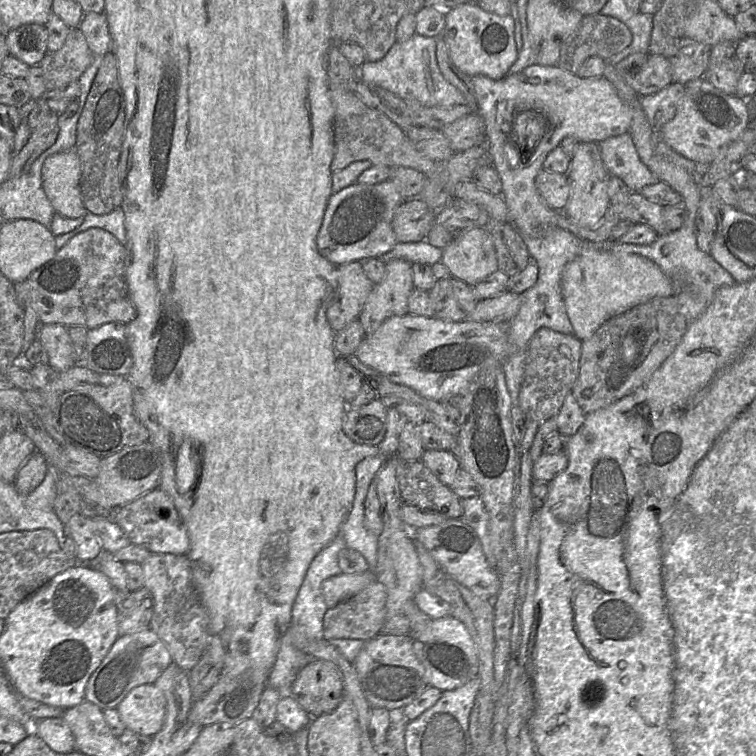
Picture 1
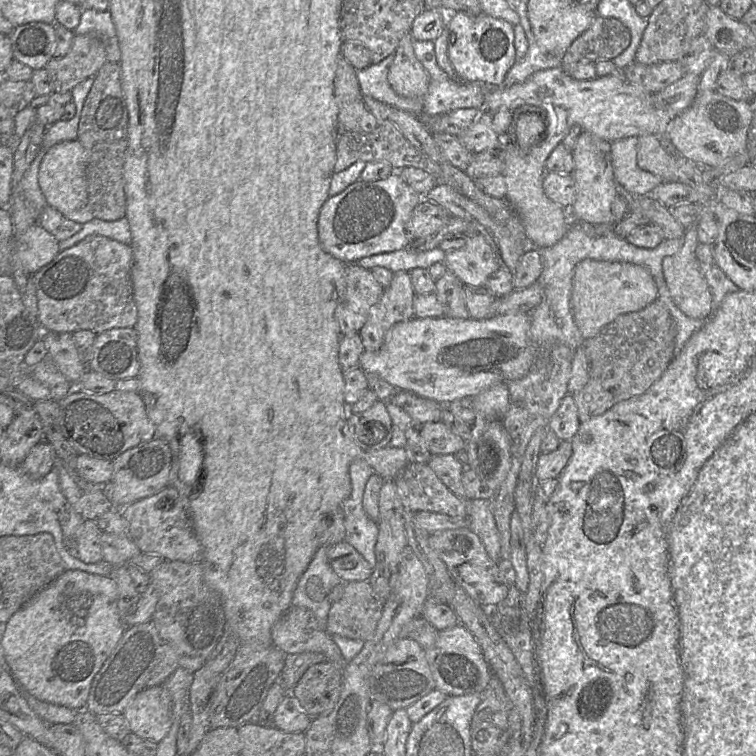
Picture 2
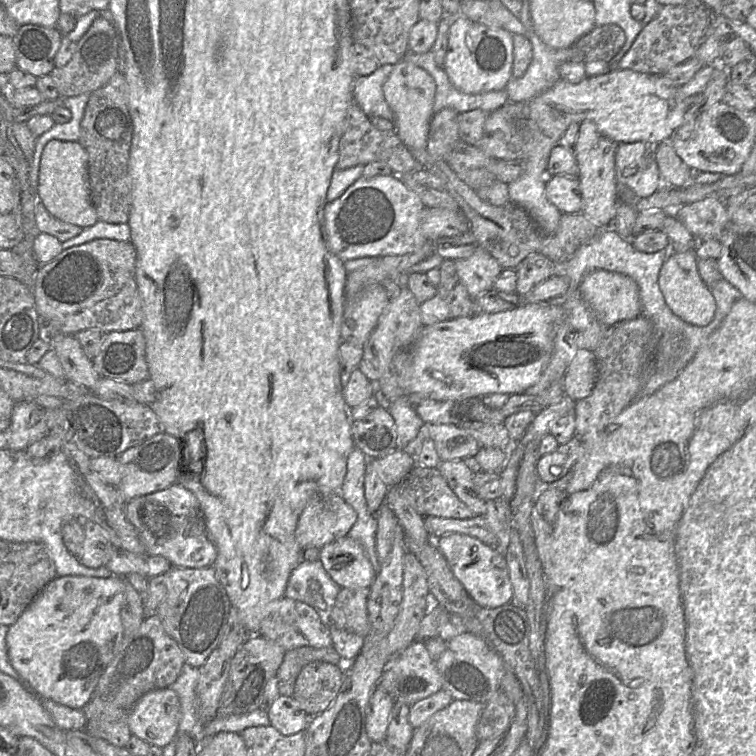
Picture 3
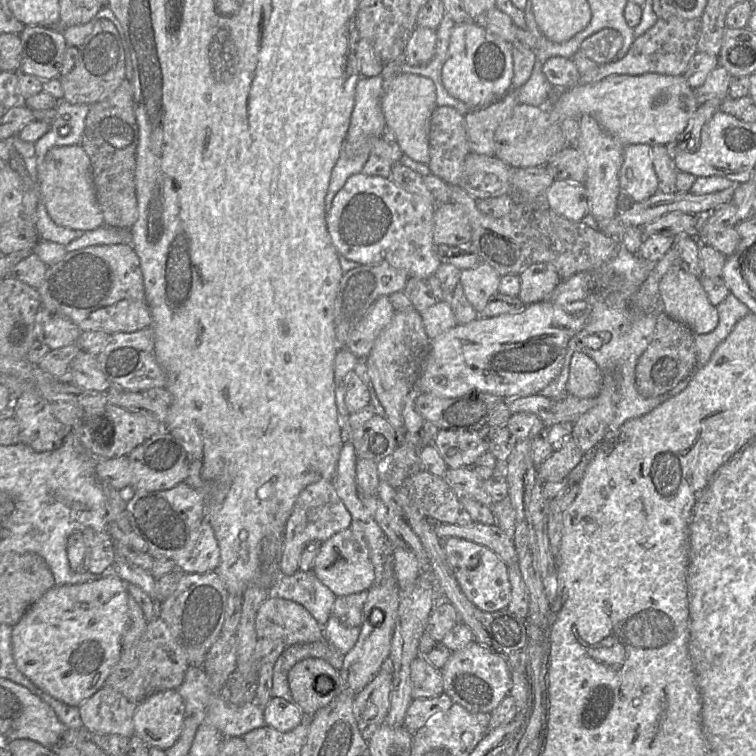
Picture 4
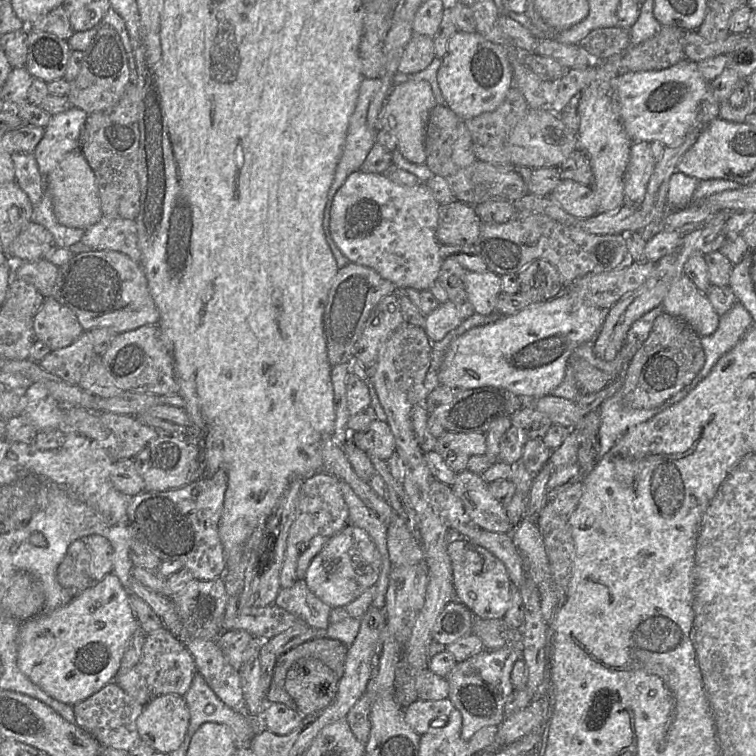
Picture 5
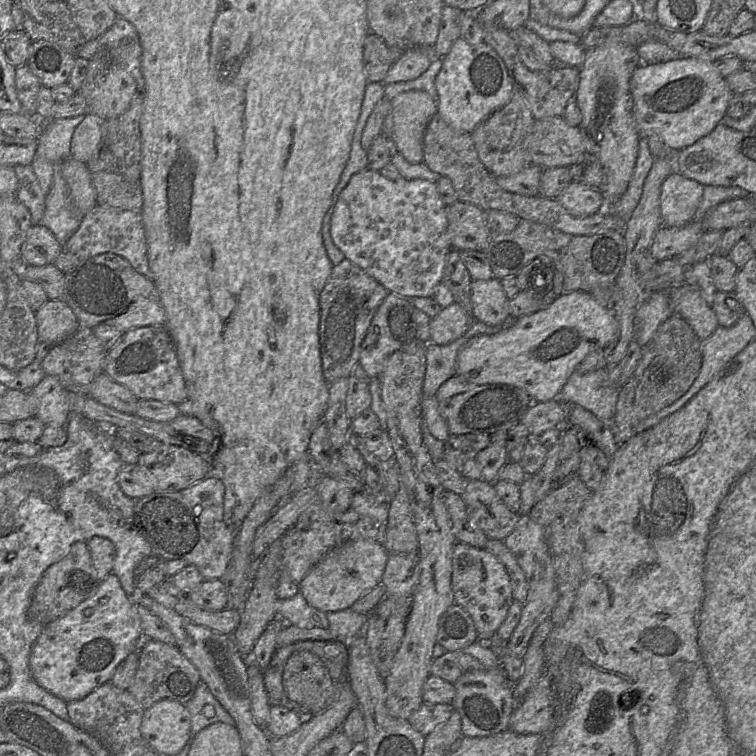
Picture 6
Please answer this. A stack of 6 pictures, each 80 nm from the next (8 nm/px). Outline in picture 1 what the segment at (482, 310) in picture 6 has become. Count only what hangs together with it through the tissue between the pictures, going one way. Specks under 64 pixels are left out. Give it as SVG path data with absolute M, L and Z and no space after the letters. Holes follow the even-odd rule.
M484 227L460 230L456 238L443 248L441 261L452 277L471 286L498 269L493 239Z

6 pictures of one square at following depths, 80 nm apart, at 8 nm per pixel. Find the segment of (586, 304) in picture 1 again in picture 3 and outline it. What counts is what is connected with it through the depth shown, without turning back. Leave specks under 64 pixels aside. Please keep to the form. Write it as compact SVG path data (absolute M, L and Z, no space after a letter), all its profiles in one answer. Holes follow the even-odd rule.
M604 269L594 270L581 282L580 292L604 325L612 326L640 314L638 285L625 274Z

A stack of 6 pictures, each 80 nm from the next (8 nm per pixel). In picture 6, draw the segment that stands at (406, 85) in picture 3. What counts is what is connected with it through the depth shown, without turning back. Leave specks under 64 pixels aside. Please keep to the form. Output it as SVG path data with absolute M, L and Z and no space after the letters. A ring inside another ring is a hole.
M421 90L400 93L390 101L390 112L382 122L381 133L394 141L397 152L406 161L412 164L422 163L424 132L435 113L437 113L436 104L428 93Z

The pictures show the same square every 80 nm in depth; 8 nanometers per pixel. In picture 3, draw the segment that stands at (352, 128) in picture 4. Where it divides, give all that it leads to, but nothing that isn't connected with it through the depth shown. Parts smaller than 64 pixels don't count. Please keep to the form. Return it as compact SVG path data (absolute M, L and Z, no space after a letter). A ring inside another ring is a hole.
M379 65L371 74L355 77L352 87L353 102L356 103L368 117L381 117L391 122L394 115L383 95L383 83L392 65Z

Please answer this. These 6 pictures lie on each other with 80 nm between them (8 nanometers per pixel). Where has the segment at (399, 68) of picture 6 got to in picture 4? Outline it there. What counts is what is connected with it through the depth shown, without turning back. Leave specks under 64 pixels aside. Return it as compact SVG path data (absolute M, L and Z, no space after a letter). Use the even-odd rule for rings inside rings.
M416 26L410 34L402 61L410 66L427 64L435 55L436 30Z

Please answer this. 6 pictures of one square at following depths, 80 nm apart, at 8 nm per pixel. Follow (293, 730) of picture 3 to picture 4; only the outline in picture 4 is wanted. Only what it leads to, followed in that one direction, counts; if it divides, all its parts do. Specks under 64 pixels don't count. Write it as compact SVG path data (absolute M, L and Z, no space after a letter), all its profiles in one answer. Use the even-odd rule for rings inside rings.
M273 697L263 708L266 725L279 732L289 732L300 725L307 716L294 702L280 697Z

